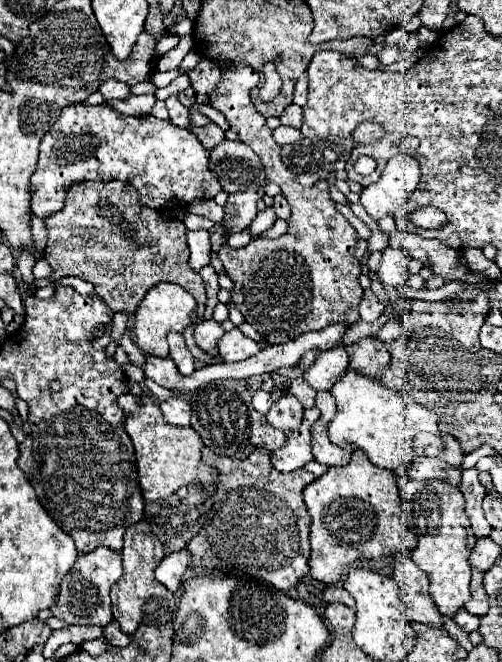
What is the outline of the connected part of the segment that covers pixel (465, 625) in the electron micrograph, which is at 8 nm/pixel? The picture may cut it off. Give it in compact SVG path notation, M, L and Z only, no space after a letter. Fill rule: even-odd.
M465 607L455 613L453 621L455 621L463 631L467 631L467 633L471 633L471 631L475 631L475 629L479 627L479 617L477 617L477 615L471 615Z

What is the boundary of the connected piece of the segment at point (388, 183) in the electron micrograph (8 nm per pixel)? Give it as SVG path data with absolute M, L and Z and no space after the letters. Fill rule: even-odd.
M403 155L389 159L379 181L361 191L361 205L377 221L395 213L413 195L421 179L419 163L409 161Z

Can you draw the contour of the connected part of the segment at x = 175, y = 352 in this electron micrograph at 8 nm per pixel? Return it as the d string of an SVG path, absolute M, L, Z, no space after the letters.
M169 333L167 341L169 341L169 349L171 349L169 355L175 361L179 373L181 375L191 375L195 371L195 359L193 359L193 355L189 353L189 349L183 341L183 335L181 333Z

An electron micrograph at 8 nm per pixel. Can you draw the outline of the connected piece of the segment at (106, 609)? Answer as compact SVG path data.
M97 547L91 553L79 555L75 565L63 579L57 603L51 607L53 617L57 617L69 625L101 625L101 627L105 627L107 623L113 621L109 589L121 577L121 573L123 573L121 553L117 553L117 551L111 551L107 547Z

